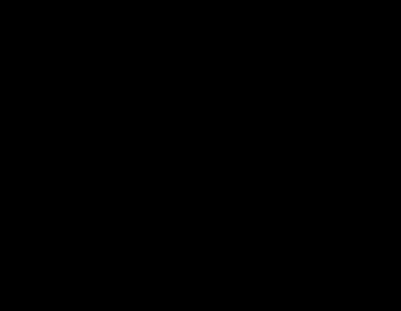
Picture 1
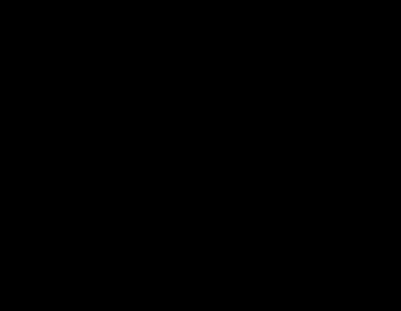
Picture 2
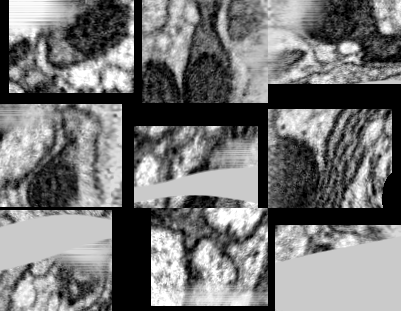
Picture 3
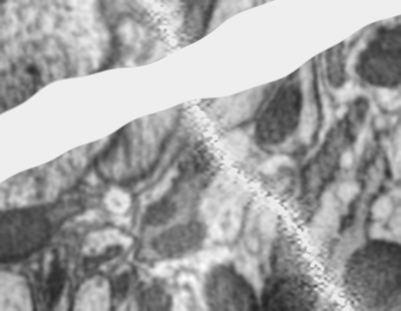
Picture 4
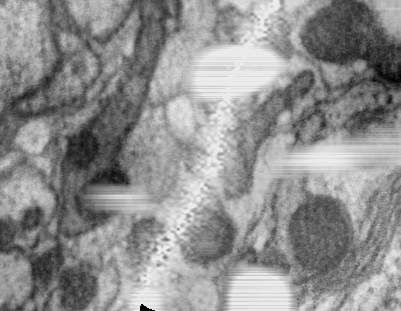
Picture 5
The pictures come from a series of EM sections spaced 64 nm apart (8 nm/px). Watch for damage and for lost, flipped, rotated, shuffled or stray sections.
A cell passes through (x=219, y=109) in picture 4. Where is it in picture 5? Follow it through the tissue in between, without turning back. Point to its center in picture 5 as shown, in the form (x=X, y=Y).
(x=181, y=57)

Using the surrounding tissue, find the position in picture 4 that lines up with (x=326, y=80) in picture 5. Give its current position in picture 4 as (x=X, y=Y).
(x=382, y=105)

